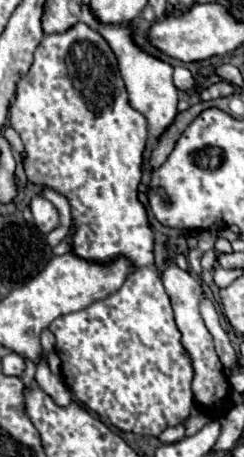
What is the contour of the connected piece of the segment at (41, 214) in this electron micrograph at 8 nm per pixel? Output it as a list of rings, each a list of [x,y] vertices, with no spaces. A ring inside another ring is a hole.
[[[36,195],[32,197],[30,201],[30,211],[34,215],[34,223],[36,227],[42,231],[42,233],[50,233],[56,225],[58,225],[58,211],[56,207],[44,199],[42,195]]]

